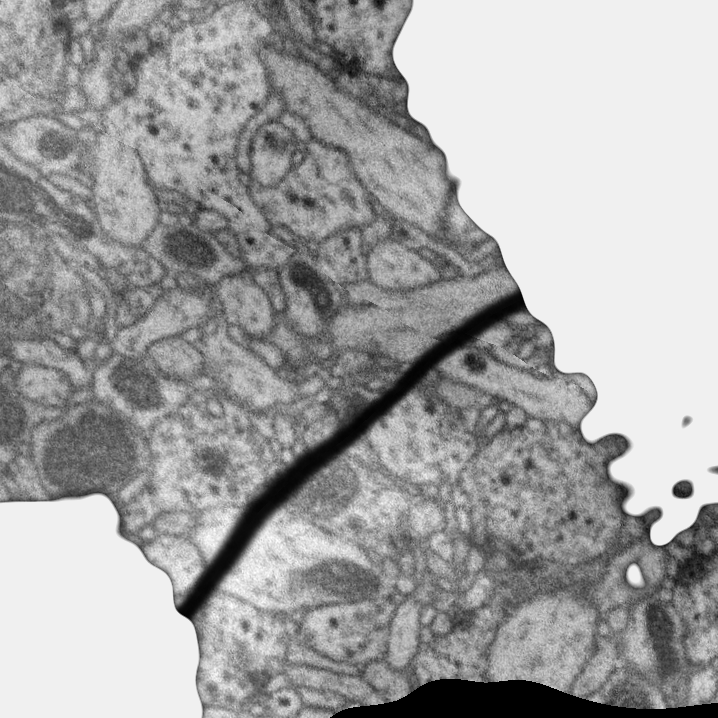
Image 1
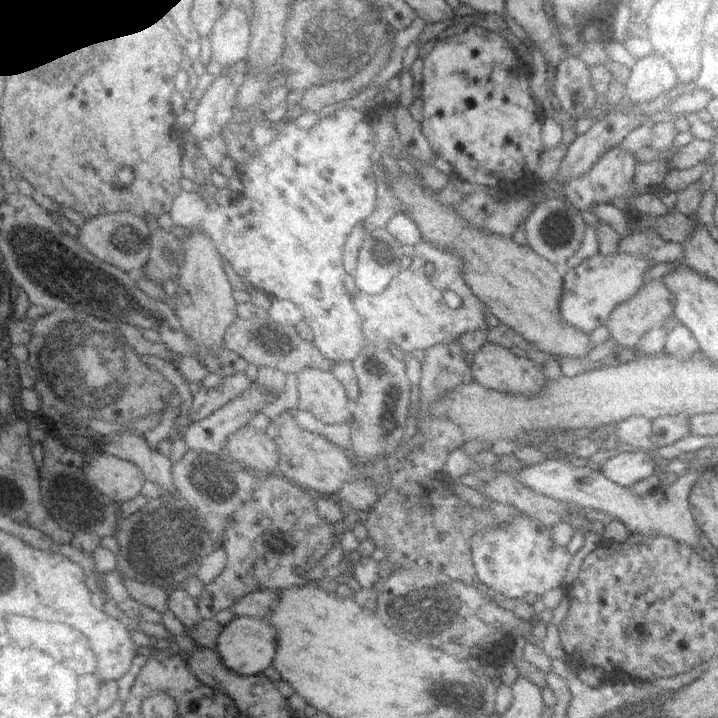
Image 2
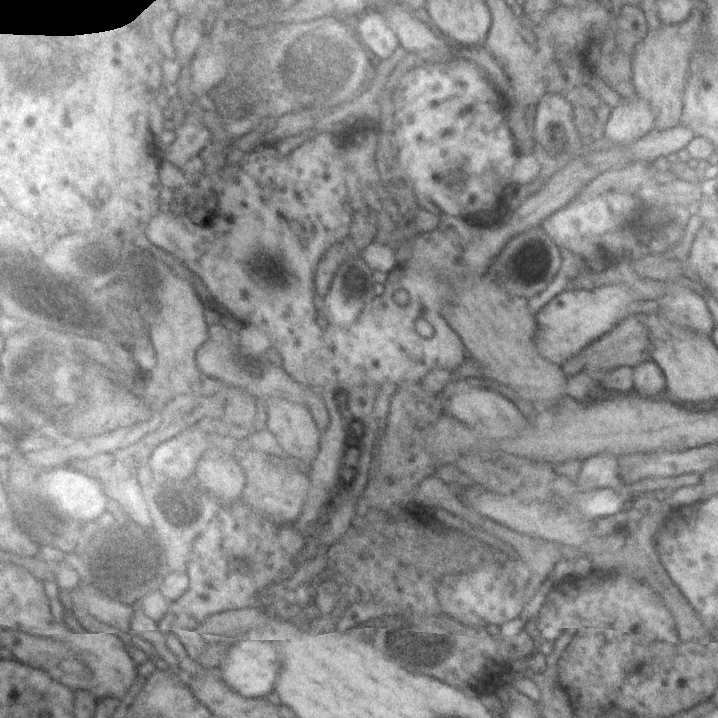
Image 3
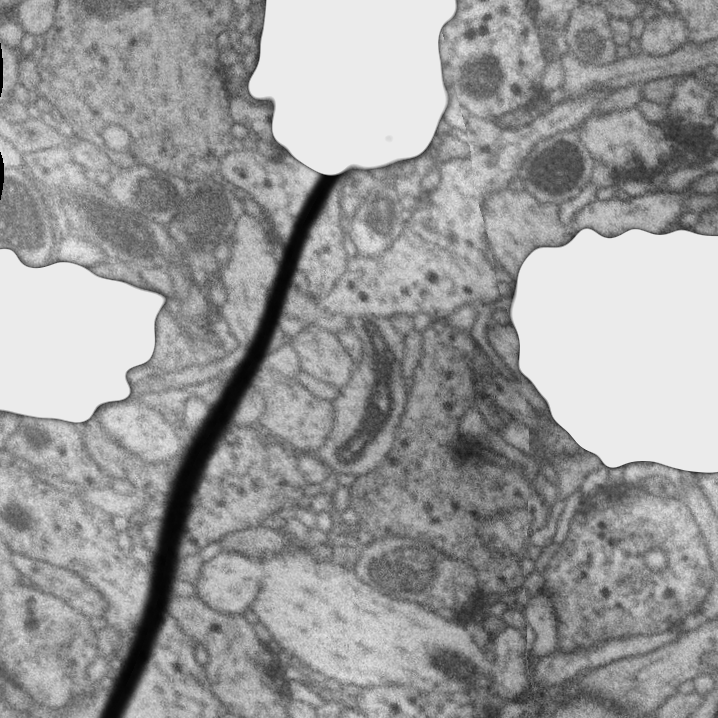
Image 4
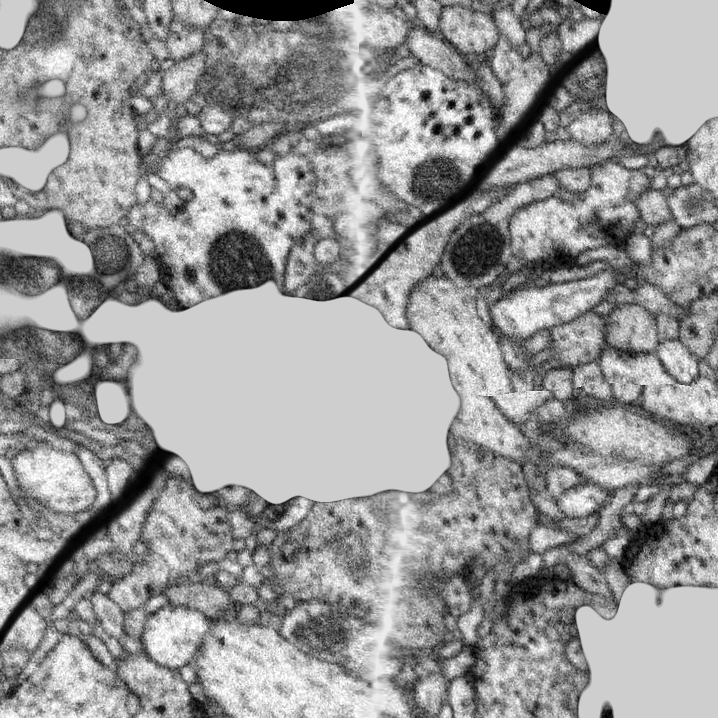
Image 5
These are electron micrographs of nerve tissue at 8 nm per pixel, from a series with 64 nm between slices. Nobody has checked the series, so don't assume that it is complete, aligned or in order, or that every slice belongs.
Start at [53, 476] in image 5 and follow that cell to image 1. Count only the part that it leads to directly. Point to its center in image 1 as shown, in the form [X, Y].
[47, 387]

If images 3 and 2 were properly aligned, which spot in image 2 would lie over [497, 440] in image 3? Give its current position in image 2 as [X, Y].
[529, 408]

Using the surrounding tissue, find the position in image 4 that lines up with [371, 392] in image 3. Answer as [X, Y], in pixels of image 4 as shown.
[403, 321]

